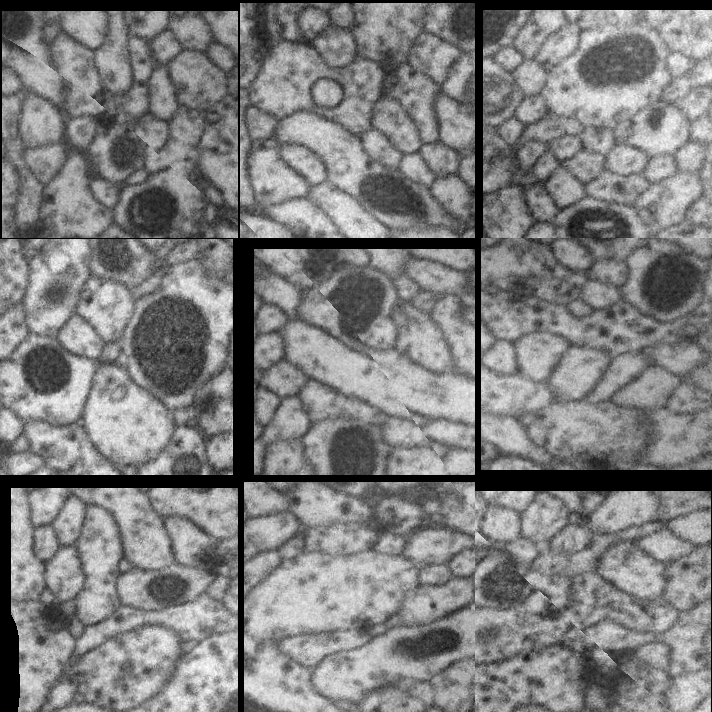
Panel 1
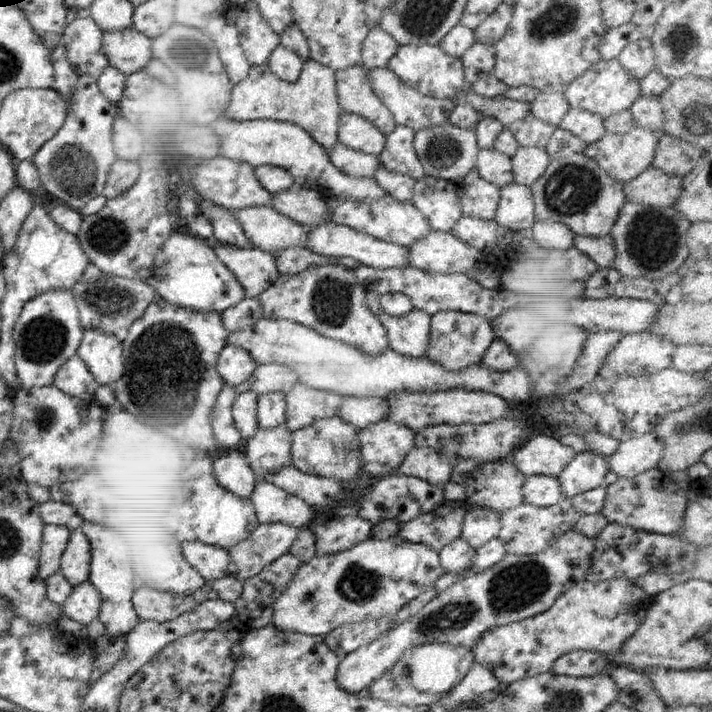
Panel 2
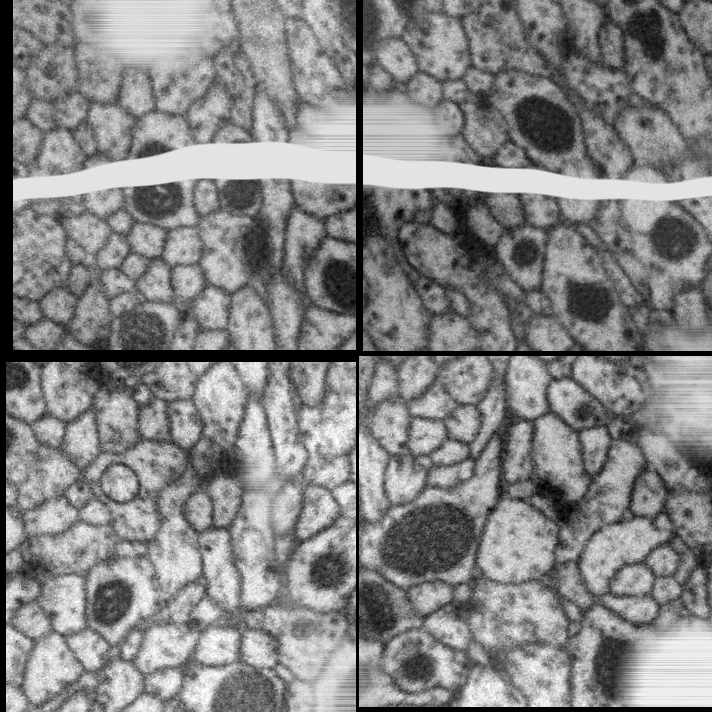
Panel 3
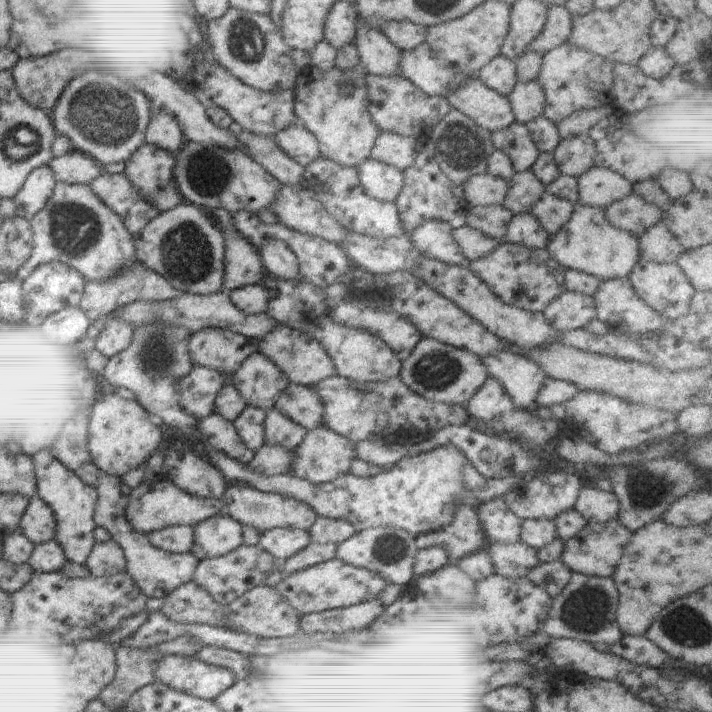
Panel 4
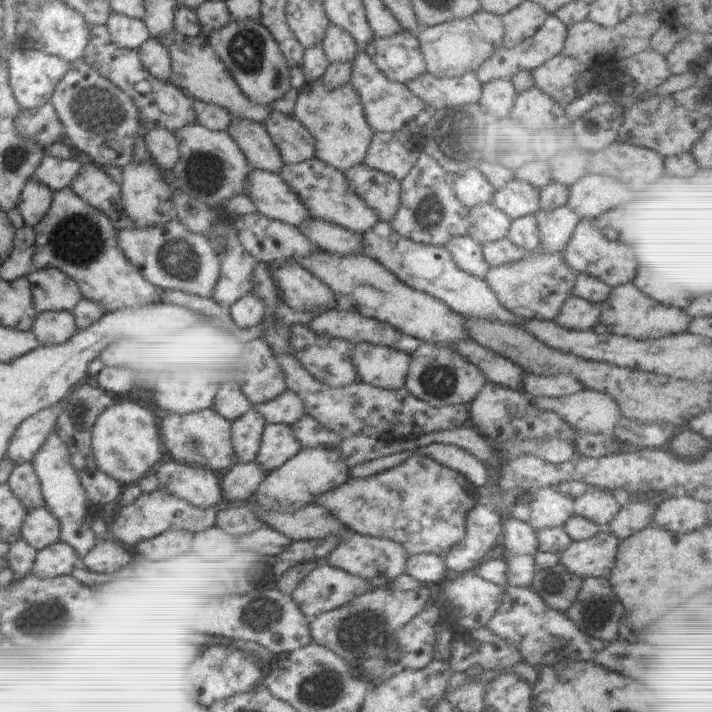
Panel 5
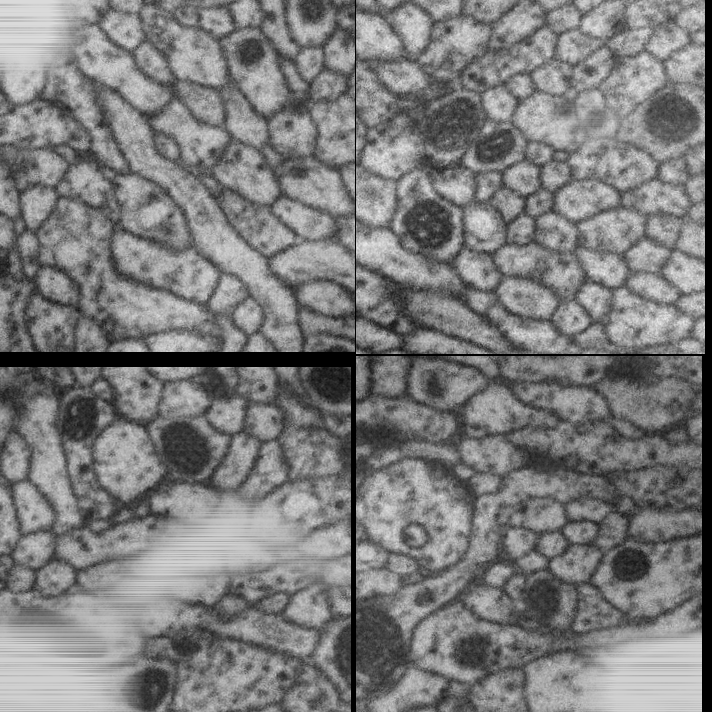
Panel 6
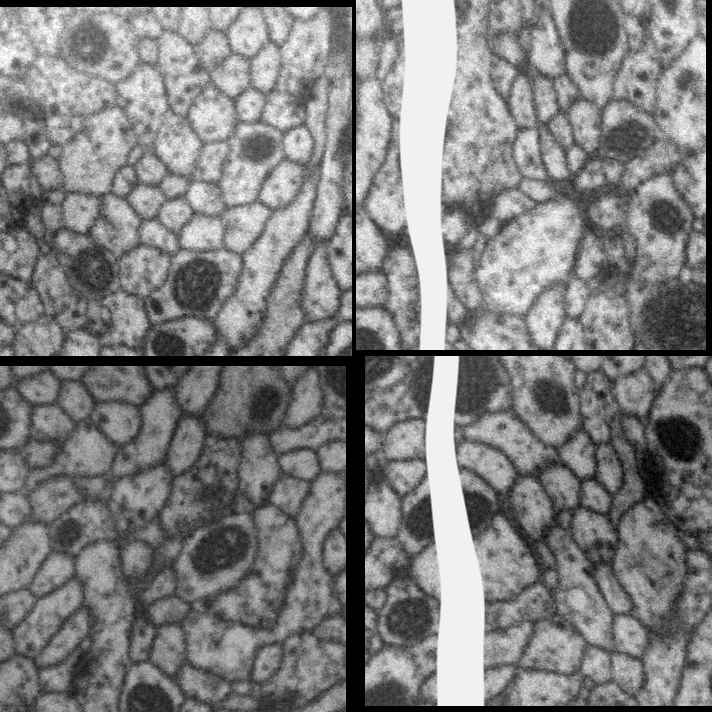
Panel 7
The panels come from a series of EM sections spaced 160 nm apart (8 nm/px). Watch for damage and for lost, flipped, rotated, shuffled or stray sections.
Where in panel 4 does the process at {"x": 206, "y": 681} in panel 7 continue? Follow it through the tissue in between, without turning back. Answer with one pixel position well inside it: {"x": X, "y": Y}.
{"x": 37, "y": 189}

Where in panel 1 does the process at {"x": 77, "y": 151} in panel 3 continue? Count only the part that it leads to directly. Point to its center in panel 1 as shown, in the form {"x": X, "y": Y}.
{"x": 659, "y": 130}

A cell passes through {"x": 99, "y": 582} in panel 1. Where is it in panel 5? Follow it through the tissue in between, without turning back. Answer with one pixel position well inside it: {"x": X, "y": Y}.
{"x": 62, "y": 494}

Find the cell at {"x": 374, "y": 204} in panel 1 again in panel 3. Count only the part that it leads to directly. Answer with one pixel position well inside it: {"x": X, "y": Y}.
{"x": 177, "y": 559}

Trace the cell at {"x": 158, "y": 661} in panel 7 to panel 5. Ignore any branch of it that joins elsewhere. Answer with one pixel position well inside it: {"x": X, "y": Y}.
{"x": 94, "y": 186}

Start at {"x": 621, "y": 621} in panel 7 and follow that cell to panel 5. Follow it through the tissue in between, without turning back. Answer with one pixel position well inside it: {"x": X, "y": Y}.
{"x": 56, "y": 560}

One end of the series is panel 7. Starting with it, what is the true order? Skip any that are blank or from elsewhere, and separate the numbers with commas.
7, 6, 5, 4, 3, 2, 1

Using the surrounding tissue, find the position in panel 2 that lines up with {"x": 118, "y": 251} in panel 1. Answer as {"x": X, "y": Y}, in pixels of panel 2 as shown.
{"x": 101, "y": 285}

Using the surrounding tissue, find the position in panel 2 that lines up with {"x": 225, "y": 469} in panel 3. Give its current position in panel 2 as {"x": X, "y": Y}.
{"x": 304, "y": 202}

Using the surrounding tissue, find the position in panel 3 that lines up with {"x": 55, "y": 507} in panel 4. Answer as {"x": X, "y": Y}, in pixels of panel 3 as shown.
{"x": 618, "y": 570}

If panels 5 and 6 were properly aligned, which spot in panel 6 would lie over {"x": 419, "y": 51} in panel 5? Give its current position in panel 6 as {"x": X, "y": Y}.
{"x": 411, "y": 49}

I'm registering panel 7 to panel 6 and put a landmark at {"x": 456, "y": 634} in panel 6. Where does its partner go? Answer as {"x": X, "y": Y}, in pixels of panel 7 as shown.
{"x": 651, "y": 229}

